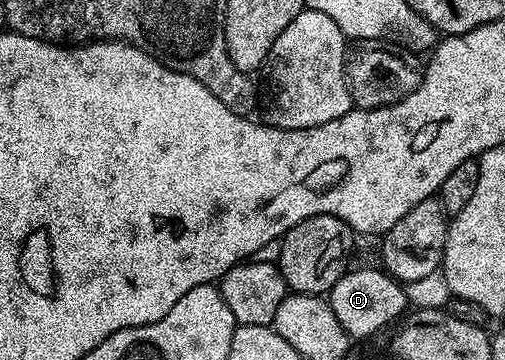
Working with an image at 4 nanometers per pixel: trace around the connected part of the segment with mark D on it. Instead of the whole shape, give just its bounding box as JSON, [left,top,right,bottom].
[326,267,408,338]

